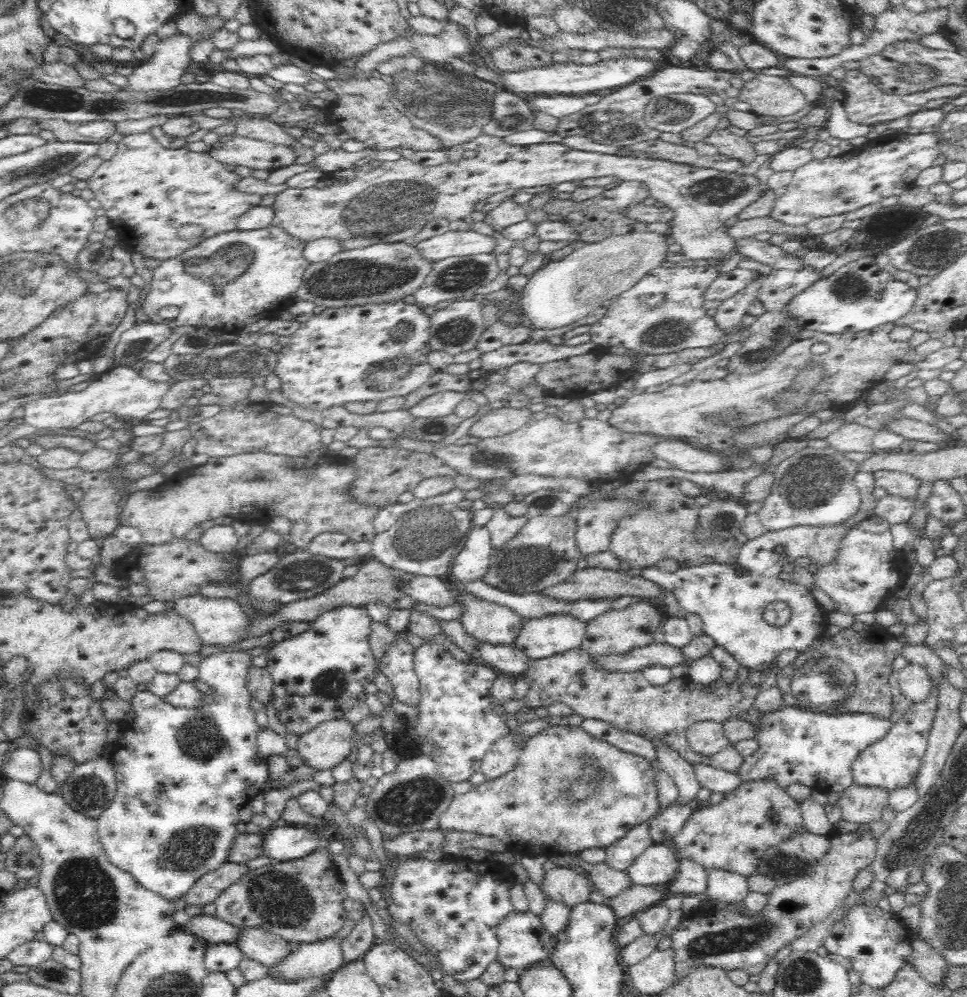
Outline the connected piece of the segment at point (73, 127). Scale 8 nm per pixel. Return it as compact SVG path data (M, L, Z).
M37 119L36 124L41 130L53 132L58 142L102 143L117 132L114 122L109 120L71 123L62 119Z

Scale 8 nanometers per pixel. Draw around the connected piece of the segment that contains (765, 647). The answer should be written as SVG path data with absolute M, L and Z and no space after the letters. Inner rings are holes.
M796 525L793 526L793 528L786 528L781 529L780 531L775 532L765 532L765 534L762 534L761 536L758 536L756 539L749 540L745 542L742 545L742 548L739 550L737 559L734 561L738 563L738 566L740 568L744 568L741 573L738 573L736 569L734 569L734 563L733 564L698 564L698 565L686 565L684 567L679 567L674 572L664 572L663 570L658 570L655 566L650 566L643 568L641 571L641 575L646 579L650 580L659 586L661 588L664 588L665 590L669 590L670 592L674 593L674 596L678 600L679 604L682 606L684 610L686 610L687 614L697 614L700 616L703 622L703 634L709 637L712 637L714 639L714 642L718 646L723 646L732 656L735 658L735 660L740 664L742 667L746 668L753 668L755 670L759 670L764 675L764 672L766 669L769 668L770 664L772 662L776 661L776 658L780 656L781 652L784 652L784 650L798 650L799 652L806 652L808 648L812 645L812 642L818 639L819 637L825 636L826 633L826 624L822 620L824 617L824 610L823 607L816 602L816 599L812 596L812 591L809 590L807 587L804 587L804 584L799 584L797 582L789 582L788 580L780 579L780 572L784 571L786 573L792 573L796 567L805 567L809 568L812 564L813 566L820 566L820 564L832 564L832 558L836 556L836 550L840 548L840 540L842 540L842 537L845 536L845 533L849 529L846 528L846 526L838 525L838 526L804 526L804 525ZM776 600L781 600L782 602L786 602L791 610L791 617L781 627L776 627L773 625L768 624L767 621L765 621L762 617L762 612L766 605L768 605L770 602L776 602Z

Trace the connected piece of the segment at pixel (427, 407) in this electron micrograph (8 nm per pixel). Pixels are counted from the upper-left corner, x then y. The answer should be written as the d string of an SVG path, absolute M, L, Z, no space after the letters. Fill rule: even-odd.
M443 391L429 398L422 403L415 404L407 411L417 418L442 418L448 416L460 402L464 402L466 394L453 391Z

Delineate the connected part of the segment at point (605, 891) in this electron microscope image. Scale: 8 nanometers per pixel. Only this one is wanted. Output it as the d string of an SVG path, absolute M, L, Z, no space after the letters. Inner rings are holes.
M581 861L580 870L606 900L618 896L622 890L630 888L632 884L630 877L624 871L615 870L607 863L592 865Z

